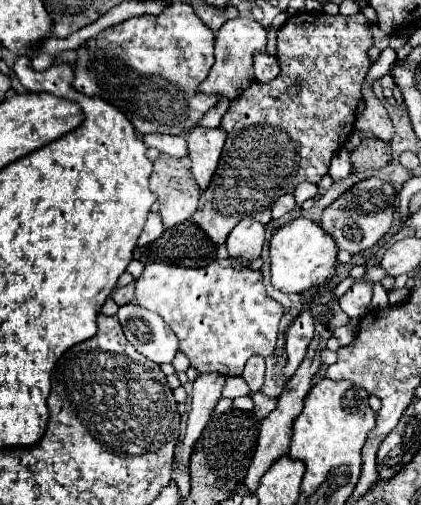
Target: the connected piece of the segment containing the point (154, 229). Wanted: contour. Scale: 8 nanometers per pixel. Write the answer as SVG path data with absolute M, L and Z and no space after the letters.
M150 212L150 214L148 214L148 220L146 220L146 224L144 224L144 230L142 230L140 238L138 238L138 246L144 246L144 244L154 242L156 238L162 236L162 232L164 232L164 226L162 226L160 216L154 214L154 212Z

